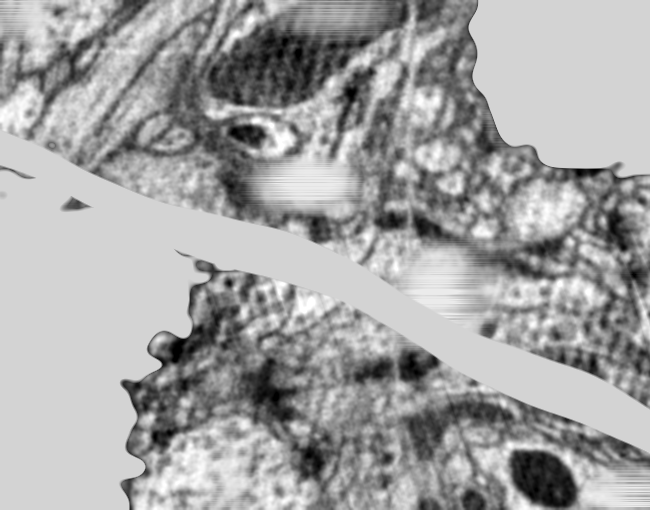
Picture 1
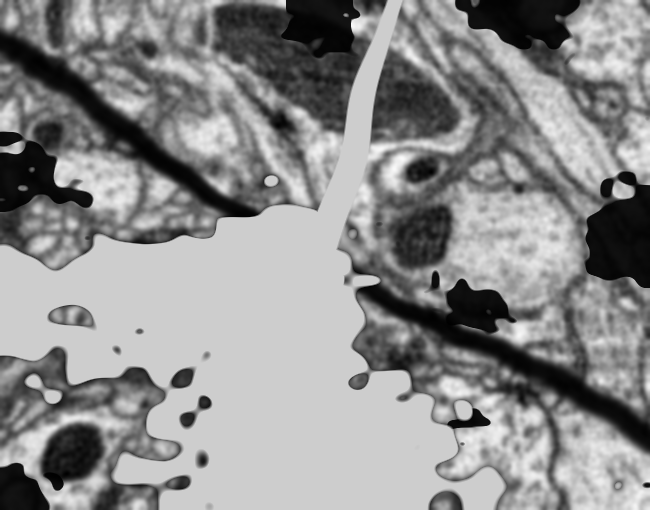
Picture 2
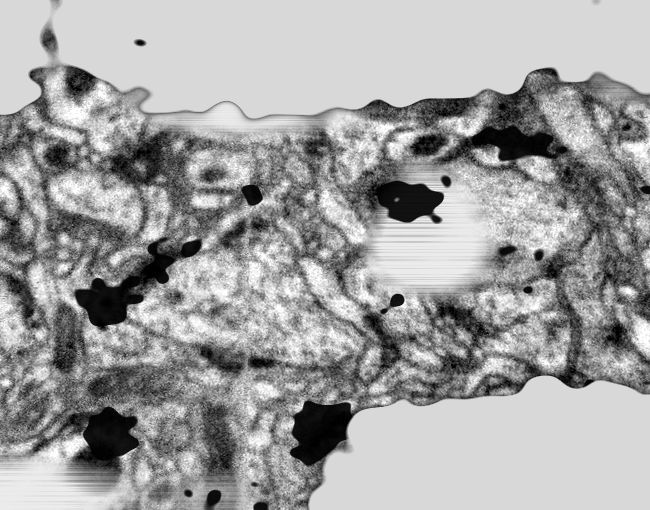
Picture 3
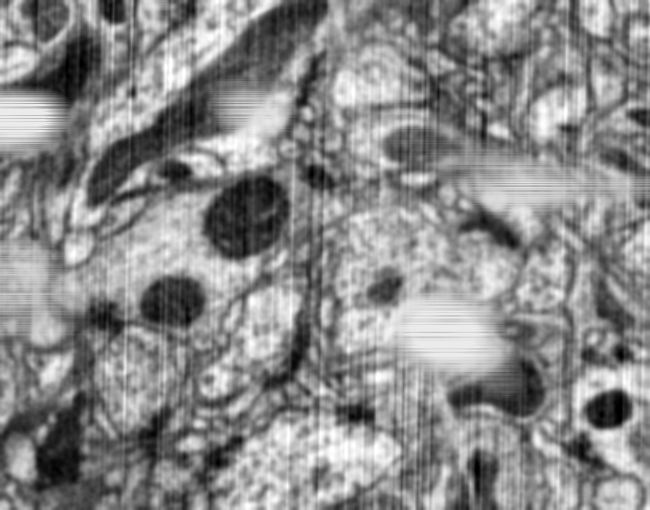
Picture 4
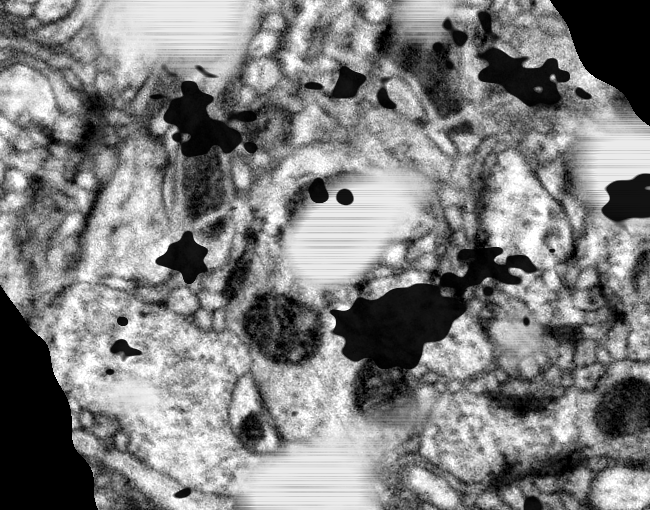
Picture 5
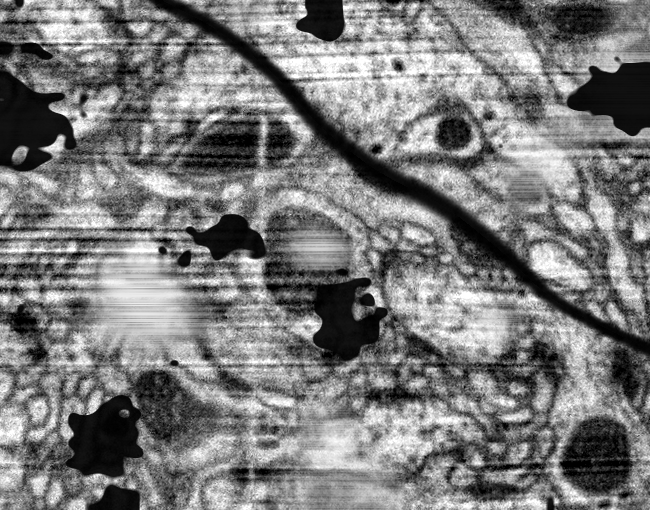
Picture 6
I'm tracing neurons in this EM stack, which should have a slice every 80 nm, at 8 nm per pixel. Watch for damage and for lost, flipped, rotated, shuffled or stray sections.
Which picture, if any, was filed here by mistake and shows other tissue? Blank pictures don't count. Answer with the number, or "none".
none

